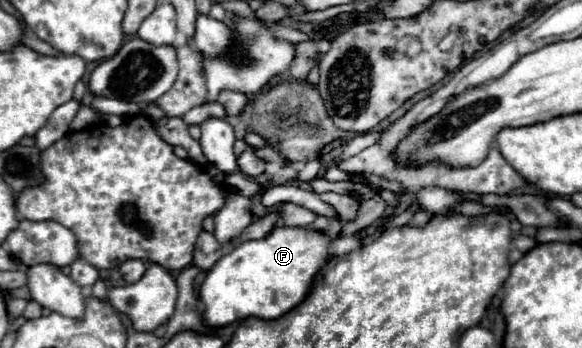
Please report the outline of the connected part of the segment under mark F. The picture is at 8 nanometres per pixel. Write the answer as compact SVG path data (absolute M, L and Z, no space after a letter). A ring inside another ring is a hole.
M279 225L267 237L235 245L221 257L199 289L201 305L205 305L205 323L223 327L239 319L279 319L297 307L313 289L315 275L329 261L331 239L327 233L309 227Z

